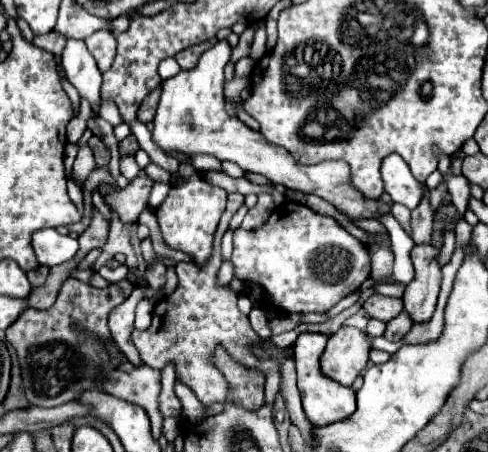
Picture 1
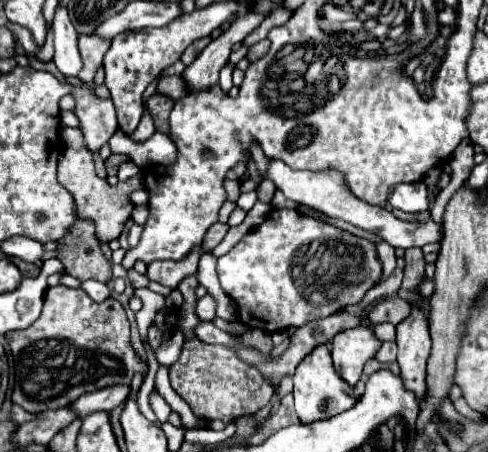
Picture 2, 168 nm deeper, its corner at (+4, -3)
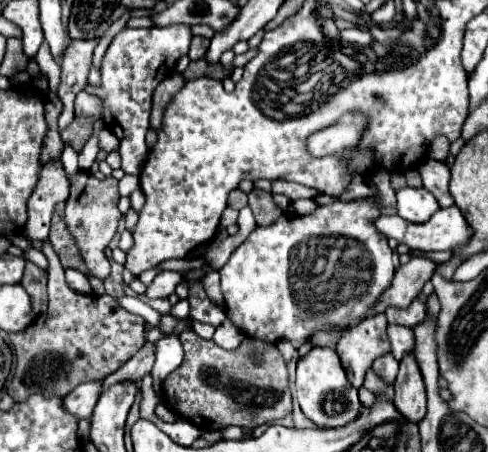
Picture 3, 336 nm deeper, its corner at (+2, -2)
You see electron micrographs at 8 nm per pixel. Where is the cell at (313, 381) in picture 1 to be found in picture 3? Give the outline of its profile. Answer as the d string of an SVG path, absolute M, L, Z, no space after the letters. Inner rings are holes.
M314 347L308 355L298 361L296 367L296 399L300 403L302 413L314 421L318 427L342 427L354 421L360 415L360 399L358 391L346 377L346 371L340 363L340 357L330 347Z

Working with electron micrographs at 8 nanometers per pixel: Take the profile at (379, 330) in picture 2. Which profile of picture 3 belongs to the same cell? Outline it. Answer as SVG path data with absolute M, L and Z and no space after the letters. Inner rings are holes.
M388 325L388 337L392 343L392 355L400 361L406 353L414 351L414 331L402 325Z

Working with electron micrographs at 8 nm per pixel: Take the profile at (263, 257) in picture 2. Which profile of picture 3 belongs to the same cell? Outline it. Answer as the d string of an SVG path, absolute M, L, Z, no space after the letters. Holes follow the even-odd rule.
M358 199L350 203L330 203L324 207L316 207L310 215L282 215L274 225L268 227L256 227L250 237L232 253L230 261L220 269L222 275L222 295L224 295L224 311L228 311L228 319L246 335L252 339L262 339L266 343L278 343L278 341L290 341L294 347L304 345L314 333L318 331L342 331L348 329L356 319L364 317L380 299L380 295L392 285L394 277L394 265L392 265L392 249L388 247L388 237L380 233L374 227L374 221L380 215L380 205L376 205L374 199Z

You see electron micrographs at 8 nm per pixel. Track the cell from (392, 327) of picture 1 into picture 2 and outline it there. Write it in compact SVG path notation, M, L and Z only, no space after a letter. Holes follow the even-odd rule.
M382 342L380 350L378 350L378 354L374 358L380 360L380 362L394 362L396 360L396 350L398 350L396 342Z

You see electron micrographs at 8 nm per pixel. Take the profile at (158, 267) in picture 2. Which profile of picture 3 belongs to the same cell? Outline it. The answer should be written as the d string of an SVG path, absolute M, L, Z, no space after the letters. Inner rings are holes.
M162 271L156 275L156 279L148 285L146 297L148 299L158 299L158 297L170 297L178 285L178 273L176 271Z

